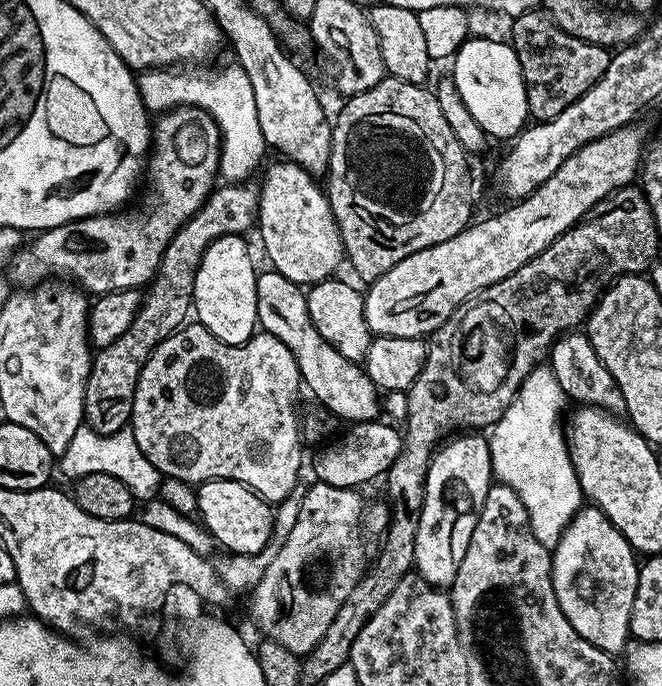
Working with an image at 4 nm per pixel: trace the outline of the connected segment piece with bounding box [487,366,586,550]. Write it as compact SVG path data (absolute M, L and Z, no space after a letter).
M549 366L532 368L500 420L490 428L492 436L487 437L493 477L499 483L510 486L510 490L514 490L518 498L522 498L522 506L526 506L526 514L534 538L538 538L538 542L542 542L542 546L546 546L549 550L556 549L568 524L586 500L578 482L576 468L572 465L572 455L568 452L566 428L562 420L560 424L564 403L566 403L566 397L562 386L558 384L558 379L555 378L554 370Z

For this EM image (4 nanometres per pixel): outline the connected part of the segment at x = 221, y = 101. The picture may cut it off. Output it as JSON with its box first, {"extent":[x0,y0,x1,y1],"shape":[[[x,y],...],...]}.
{"extent":[138,62,266,184],"shape":[[[229,62],[225,68],[200,66],[197,72],[192,70],[169,70],[150,68],[141,71],[138,76],[140,97],[149,113],[159,114],[169,108],[187,106],[201,108],[214,118],[220,128],[220,170],[221,181],[238,184],[249,179],[248,176],[260,164],[266,153],[262,126],[258,126],[258,106],[254,106],[254,90],[250,87],[250,78],[240,65]]]}

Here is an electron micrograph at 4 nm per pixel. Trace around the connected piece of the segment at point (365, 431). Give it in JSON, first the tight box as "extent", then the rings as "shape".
{"extent":[312,419,403,488],"shape":[[[381,419],[355,421],[340,438],[331,439],[317,452],[312,470],[319,483],[339,488],[360,488],[361,485],[382,475],[385,475],[402,451],[403,437],[395,425]]]}

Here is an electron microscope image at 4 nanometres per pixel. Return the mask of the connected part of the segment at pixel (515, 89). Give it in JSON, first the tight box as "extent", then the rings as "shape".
{"extent":[450,38,529,142],"shape":[[[468,38],[451,57],[450,79],[456,83],[466,110],[474,114],[474,122],[482,126],[485,136],[505,142],[520,135],[529,123],[526,86],[522,78],[522,66],[511,43],[500,40],[473,40]]]}

